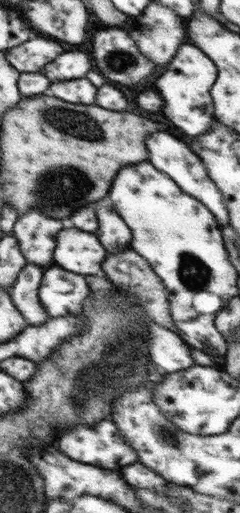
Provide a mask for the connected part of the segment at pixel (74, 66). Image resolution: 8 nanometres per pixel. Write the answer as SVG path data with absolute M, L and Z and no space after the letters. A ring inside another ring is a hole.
M64 52L54 62L46 64L42 73L54 82L74 80L86 76L86 72L92 70L92 60L86 52Z

